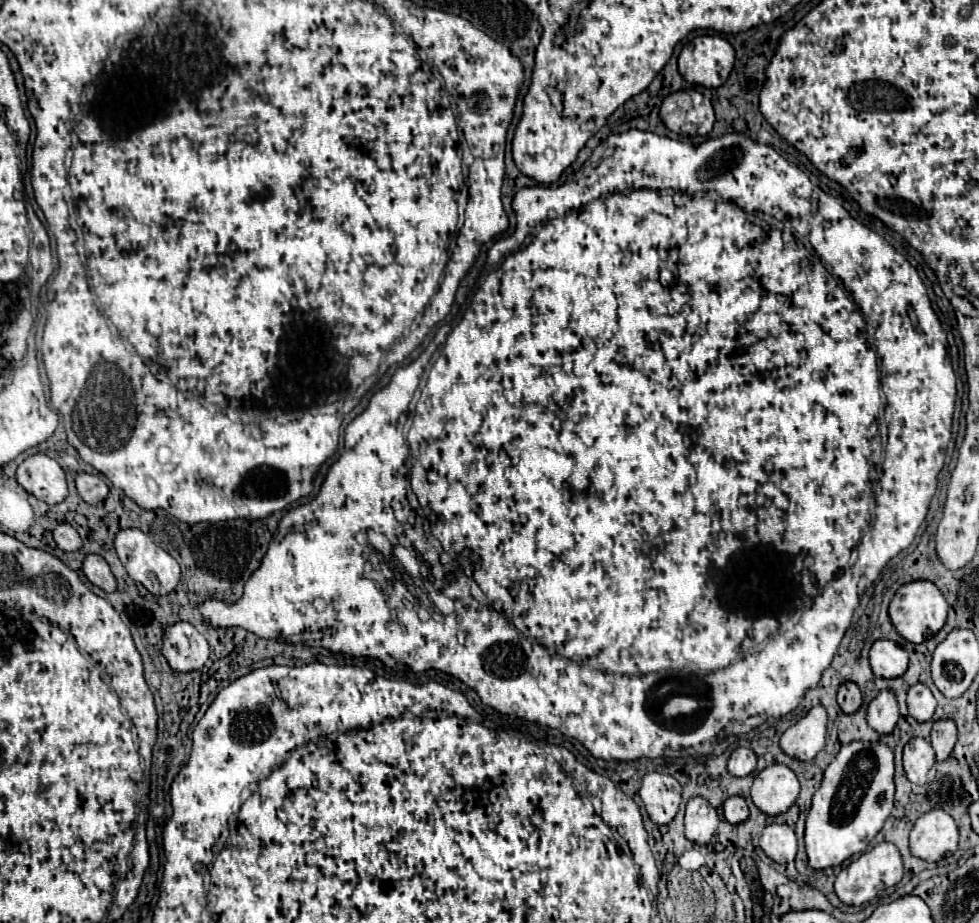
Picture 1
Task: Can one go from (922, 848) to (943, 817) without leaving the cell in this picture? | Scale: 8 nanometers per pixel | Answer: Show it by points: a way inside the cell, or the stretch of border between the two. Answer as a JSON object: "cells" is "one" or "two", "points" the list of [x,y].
{"cells":"one","points":[[941,839]]}

